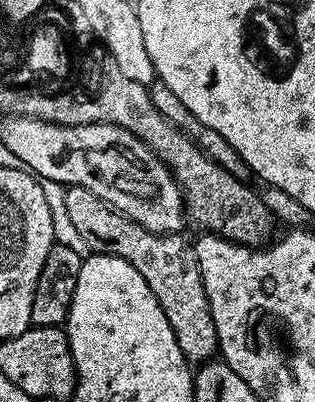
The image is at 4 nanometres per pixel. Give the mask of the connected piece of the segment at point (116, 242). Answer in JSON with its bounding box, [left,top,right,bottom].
[64,187,220,364]

